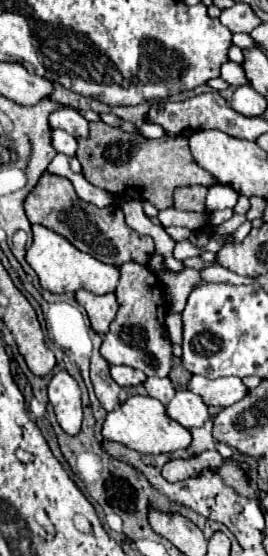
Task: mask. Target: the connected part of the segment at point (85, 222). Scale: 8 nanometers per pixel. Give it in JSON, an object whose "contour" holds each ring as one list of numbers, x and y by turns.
{"contour":[[44,172,36,190,32,190,30,196,26,198,24,208,32,224,42,224,54,230,56,234,64,236,70,244,74,244,78,250,88,252,90,256,94,256,104,264,118,268,120,264,126,264,126,262,138,262,142,266,148,266,154,254,152,238,132,230,126,224,124,212,120,210,118,204,112,204,108,208,96,208,94,204,80,200,68,178]]}

